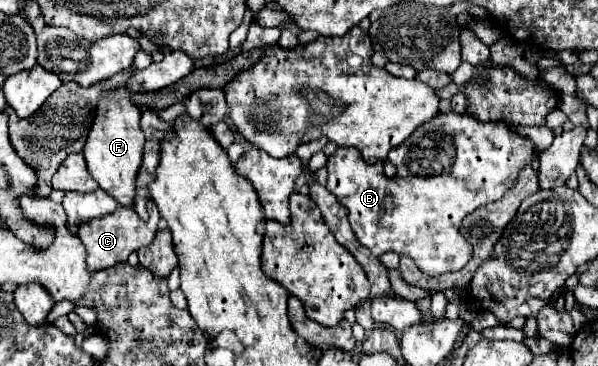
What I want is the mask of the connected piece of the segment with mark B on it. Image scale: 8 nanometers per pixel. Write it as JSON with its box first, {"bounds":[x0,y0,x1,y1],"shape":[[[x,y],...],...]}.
{"bounds":[327,112,535,276],"shape":[[[445,112],[417,128],[405,144],[393,148],[389,160],[397,172],[391,178],[387,178],[383,164],[369,166],[357,148],[339,146],[327,160],[327,190],[333,192],[339,204],[349,210],[349,222],[359,244],[369,248],[373,256],[381,256],[389,250],[407,254],[419,270],[429,276],[439,276],[461,270],[473,256],[473,246],[459,232],[461,220],[479,206],[499,200],[515,182],[519,168],[529,164],[533,152],[535,144],[527,136],[513,134],[507,124],[481,124],[471,120],[471,116]]]}

